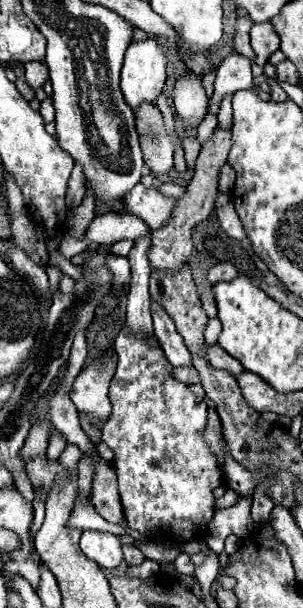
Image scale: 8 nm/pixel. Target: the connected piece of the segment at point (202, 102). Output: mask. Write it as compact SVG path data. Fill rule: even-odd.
M192 71L176 77L174 83L174 95L172 95L174 111L180 117L186 131L202 123L202 119L208 113L210 97L206 95L202 87L202 75L196 75Z

